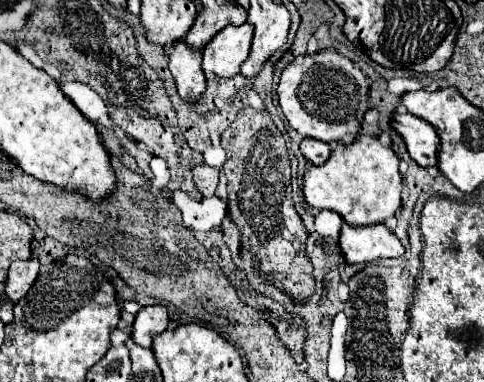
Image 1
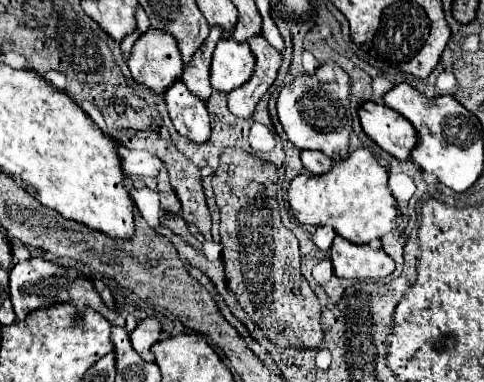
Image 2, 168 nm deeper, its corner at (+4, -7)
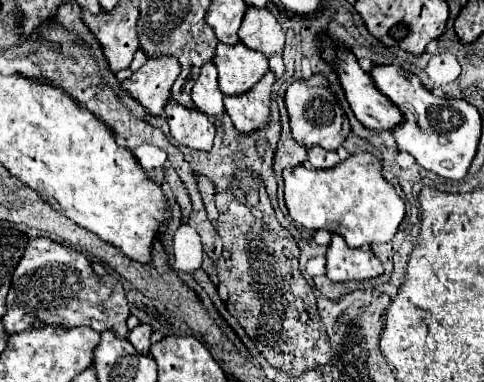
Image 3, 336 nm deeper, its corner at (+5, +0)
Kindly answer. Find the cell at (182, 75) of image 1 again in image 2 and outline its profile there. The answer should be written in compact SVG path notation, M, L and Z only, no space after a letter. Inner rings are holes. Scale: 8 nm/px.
M180 79L174 81L174 85L164 93L164 97L170 111L170 119L180 131L180 135L186 135L196 143L204 143L204 139L210 137L206 103L196 97Z

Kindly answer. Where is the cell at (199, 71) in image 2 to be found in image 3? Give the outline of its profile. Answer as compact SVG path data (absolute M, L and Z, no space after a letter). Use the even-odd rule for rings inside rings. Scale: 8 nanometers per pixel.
M205 64L205 68L201 68L201 76L197 80L197 84L193 86L193 102L197 104L197 108L211 116L223 116L225 114L225 106L223 106L223 92L217 86L217 68L215 64Z

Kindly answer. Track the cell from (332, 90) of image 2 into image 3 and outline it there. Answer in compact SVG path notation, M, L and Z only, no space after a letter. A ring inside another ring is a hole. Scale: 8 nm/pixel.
M315 74L309 80L291 82L287 92L285 92L285 106L287 106L287 112L289 112L293 138L297 140L297 144L309 148L307 150L309 164L313 168L333 168L333 166L337 166L341 162L337 152L325 152L325 150L337 150L345 142L345 138L349 136L351 126L349 126L349 120L347 120L345 112L341 110L337 98L329 92L325 76ZM311 146L321 146L321 148L311 148Z

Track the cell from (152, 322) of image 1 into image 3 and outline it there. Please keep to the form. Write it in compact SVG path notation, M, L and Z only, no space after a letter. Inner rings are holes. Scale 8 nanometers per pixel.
M139 324L137 328L133 328L133 330L129 332L127 340L135 346L135 350L137 350L139 354L149 356L149 346L151 346L149 338L151 338L151 332L153 332L153 330L151 330L149 324Z

